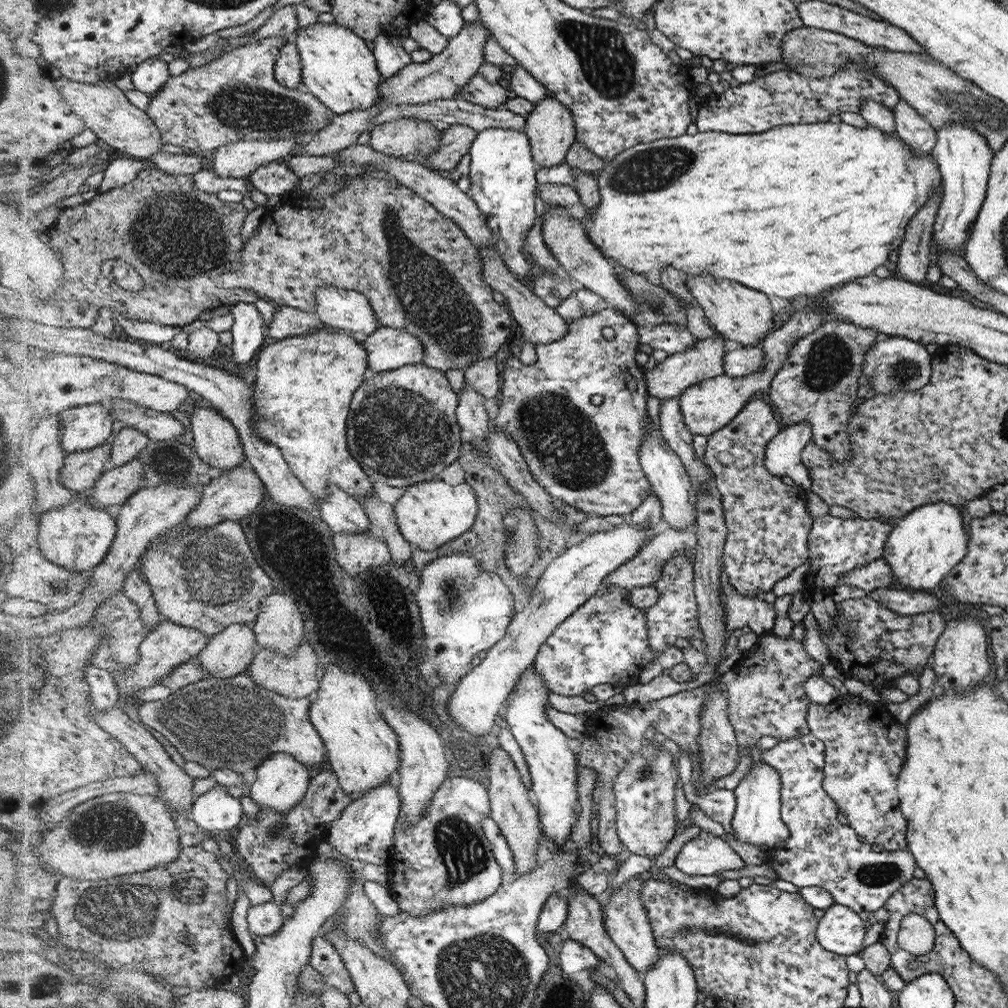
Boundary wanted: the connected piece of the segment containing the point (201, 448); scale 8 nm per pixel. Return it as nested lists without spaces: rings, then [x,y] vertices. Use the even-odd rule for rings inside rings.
[[[194,409],[191,416],[195,450],[212,466],[229,471],[248,463],[239,428],[219,409]]]

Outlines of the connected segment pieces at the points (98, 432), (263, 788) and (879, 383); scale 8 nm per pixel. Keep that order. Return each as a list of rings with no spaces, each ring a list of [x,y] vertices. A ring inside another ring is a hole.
[[[108,404],[80,405],[62,413],[60,420],[65,430],[63,449],[68,454],[98,448],[116,436]]]
[[[275,752],[264,761],[254,773],[254,782],[251,785],[251,797],[262,809],[274,809],[277,813],[287,813],[295,804],[298,804],[307,794],[311,778],[308,768],[300,761],[296,761],[290,753]]]
[[[881,334],[872,350],[868,352],[864,360],[864,381],[872,383],[874,394],[888,394],[897,390],[919,390],[930,383],[932,377],[932,357],[926,350],[926,345],[918,344],[916,341],[907,340],[901,336],[884,336]]]

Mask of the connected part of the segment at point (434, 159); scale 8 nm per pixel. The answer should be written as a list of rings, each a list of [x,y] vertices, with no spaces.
[[[463,124],[444,126],[438,151],[426,156],[430,170],[454,175],[455,167],[464,154],[470,151],[478,132]]]

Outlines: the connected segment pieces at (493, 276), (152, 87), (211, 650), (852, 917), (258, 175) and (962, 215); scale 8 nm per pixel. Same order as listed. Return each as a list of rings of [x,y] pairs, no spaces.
[[[492,246],[482,247],[478,253],[483,261],[483,279],[495,288],[496,292],[504,296],[528,342],[535,345],[550,344],[561,340],[567,334],[569,321],[562,318],[555,308],[548,306],[536,293],[529,291],[528,287],[520,283],[506,266],[503,257]]]
[[[158,57],[143,62],[132,73],[135,88],[149,94],[151,98],[166,86],[171,77],[170,63]]]
[[[232,624],[224,633],[211,639],[199,658],[203,660],[204,668],[210,676],[235,677],[248,672],[260,649],[258,636],[252,624]]]
[[[834,904],[825,910],[818,926],[818,939],[825,949],[840,956],[856,955],[864,948],[866,924],[854,909]]]
[[[272,161],[262,165],[257,171],[254,171],[249,180],[253,188],[265,193],[268,197],[282,196],[285,193],[294,190],[302,176],[292,172],[286,164]]]
[[[964,123],[945,124],[936,133],[937,142],[930,153],[937,160],[943,176],[943,195],[933,226],[931,243],[933,244],[932,262],[938,263],[936,248],[958,253],[958,250],[964,246],[964,242],[971,238],[973,224],[986,199],[994,152],[979,130]]]

